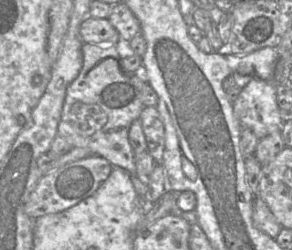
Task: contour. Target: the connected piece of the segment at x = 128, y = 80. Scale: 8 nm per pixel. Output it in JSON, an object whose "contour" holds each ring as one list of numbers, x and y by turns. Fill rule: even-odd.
{"contour":[[83,43,82,54,82,68,66,90,57,135,73,148,88,149,91,154,105,158,113,168,122,168,136,176,128,133,144,108,142,87,146,80,142,73,131,74,122,68,122,57,116,45]]}

